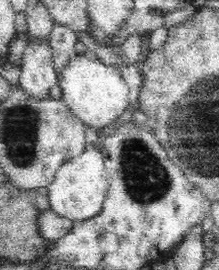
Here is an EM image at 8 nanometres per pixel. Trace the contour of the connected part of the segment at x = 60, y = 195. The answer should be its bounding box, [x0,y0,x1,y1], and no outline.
[48,145,109,222]

